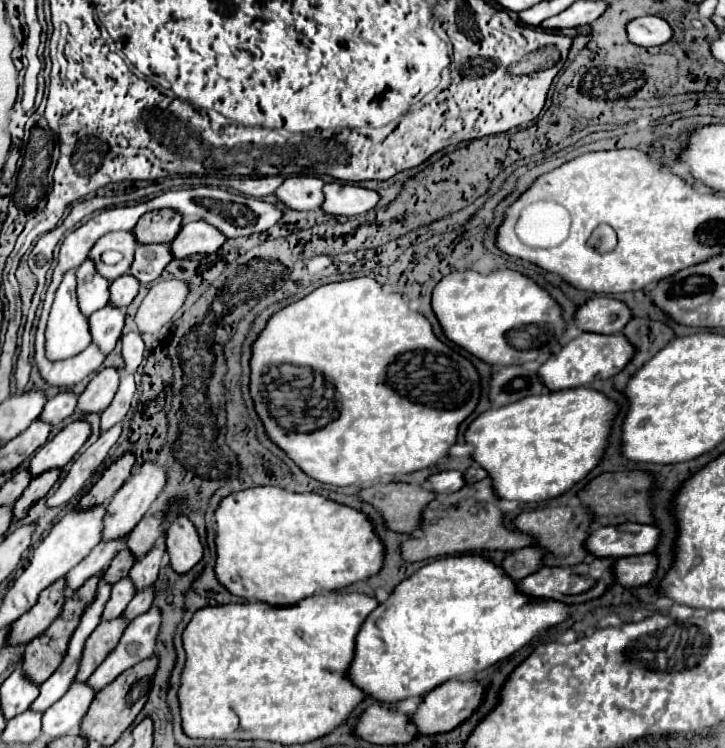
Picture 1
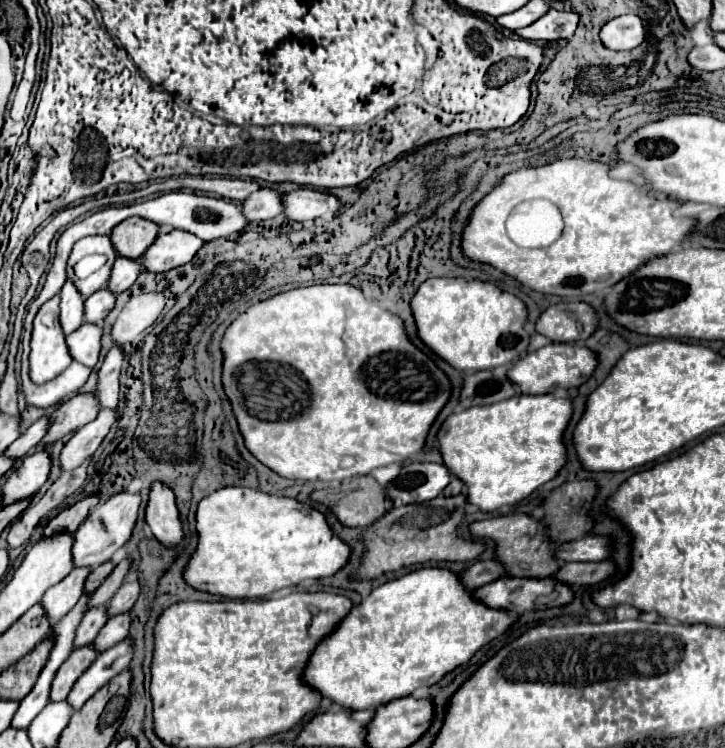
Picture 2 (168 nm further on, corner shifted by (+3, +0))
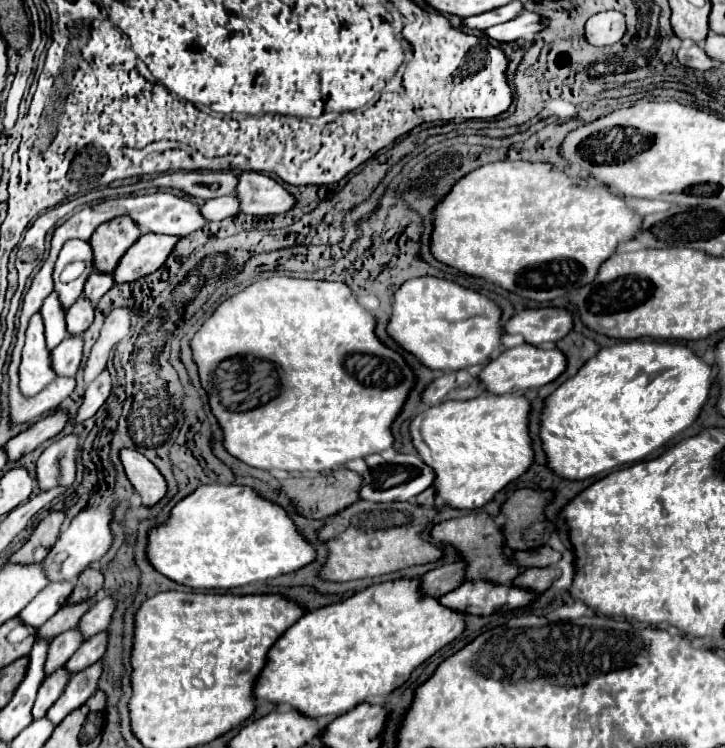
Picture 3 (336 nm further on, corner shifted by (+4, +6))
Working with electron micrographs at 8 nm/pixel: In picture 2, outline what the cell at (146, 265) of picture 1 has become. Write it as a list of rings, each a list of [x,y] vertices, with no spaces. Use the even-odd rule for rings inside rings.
[[[118,257],[114,261],[114,271],[110,271],[110,285],[106,285],[106,289],[114,291],[114,295],[126,291],[128,287],[132,287],[132,283],[136,281],[140,271],[142,271],[140,259],[122,259],[122,257]]]

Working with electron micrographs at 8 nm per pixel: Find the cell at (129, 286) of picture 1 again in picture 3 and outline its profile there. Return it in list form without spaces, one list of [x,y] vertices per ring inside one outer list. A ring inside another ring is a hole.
[[[87,297],[77,299],[67,309],[67,331],[71,335],[83,335],[83,331],[87,331],[87,327],[93,323],[93,313],[95,307]]]

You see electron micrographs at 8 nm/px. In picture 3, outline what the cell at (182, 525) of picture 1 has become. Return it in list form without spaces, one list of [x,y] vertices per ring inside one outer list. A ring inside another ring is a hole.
[[[123,449],[121,463],[131,485],[135,487],[135,491],[139,491],[143,507],[153,507],[165,497],[167,481],[145,455],[133,449]]]

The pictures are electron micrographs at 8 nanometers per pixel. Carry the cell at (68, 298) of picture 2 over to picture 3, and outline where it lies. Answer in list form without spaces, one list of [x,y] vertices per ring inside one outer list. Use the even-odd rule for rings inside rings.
[[[53,291],[43,307],[41,307],[41,315],[45,321],[45,337],[47,337],[47,345],[49,349],[53,349],[55,345],[59,345],[69,333],[67,333],[67,325],[65,325],[65,307],[59,301],[59,295]]]

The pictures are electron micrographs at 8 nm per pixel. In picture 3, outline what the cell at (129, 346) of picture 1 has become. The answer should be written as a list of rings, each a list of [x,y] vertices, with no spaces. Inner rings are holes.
[[[107,369],[101,371],[101,377],[93,379],[89,385],[87,385],[87,391],[85,391],[85,401],[83,405],[79,407],[79,413],[75,417],[75,421],[85,421],[89,417],[93,417],[97,413],[97,409],[107,401],[111,393],[111,375]]]

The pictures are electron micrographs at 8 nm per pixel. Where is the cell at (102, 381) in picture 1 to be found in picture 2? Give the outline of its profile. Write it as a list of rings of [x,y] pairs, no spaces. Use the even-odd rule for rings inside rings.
[[[90,393],[74,395],[50,415],[50,427],[42,437],[42,445],[52,445],[62,437],[66,437],[68,433],[78,431],[86,423],[94,421],[98,411],[100,407],[98,407],[96,395],[90,395]]]

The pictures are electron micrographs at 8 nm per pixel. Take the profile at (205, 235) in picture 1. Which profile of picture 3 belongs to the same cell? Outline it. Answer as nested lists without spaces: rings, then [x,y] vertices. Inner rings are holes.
[[[147,233],[141,235],[135,245],[121,257],[117,269],[113,275],[117,277],[117,283],[129,283],[137,281],[139,277],[145,277],[167,261],[167,257],[175,251],[175,245],[181,241],[181,237],[175,235],[157,235]]]

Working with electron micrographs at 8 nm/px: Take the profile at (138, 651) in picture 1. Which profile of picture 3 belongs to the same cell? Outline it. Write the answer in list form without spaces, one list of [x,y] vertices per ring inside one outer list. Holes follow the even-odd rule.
[[[97,661],[97,663],[89,665],[87,669],[83,669],[81,673],[73,675],[71,681],[67,683],[63,695],[47,711],[47,717],[55,725],[59,725],[61,719],[65,719],[73,709],[81,707],[97,691],[97,683],[99,683],[101,673],[103,673],[103,663]]]

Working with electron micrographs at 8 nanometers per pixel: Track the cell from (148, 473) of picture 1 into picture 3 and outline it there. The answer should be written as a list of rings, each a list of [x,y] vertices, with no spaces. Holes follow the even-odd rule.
[[[91,507],[75,515],[67,531],[59,535],[57,543],[53,545],[49,555],[43,559],[43,567],[45,567],[49,581],[73,581],[91,563],[99,561],[113,545],[111,521],[113,521],[113,507]]]

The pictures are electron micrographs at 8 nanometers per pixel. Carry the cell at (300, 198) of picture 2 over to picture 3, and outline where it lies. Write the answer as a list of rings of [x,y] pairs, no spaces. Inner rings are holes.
[[[255,171],[241,173],[237,197],[241,197],[241,211],[249,215],[287,213],[297,205],[297,197],[285,191],[283,185],[269,175]]]

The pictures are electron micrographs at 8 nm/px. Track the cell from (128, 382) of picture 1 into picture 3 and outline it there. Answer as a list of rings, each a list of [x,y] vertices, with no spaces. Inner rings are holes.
[[[75,433],[65,435],[65,437],[57,439],[55,443],[51,443],[41,453],[41,457],[37,461],[37,483],[39,483],[39,487],[45,491],[45,489],[51,489],[53,485],[73,485],[75,473],[77,473],[77,465],[75,465],[77,453],[79,453],[79,437]]]

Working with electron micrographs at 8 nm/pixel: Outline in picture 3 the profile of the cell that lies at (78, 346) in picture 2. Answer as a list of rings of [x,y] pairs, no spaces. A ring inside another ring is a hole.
[[[65,337],[53,351],[53,369],[61,377],[73,377],[83,359],[83,337]]]

